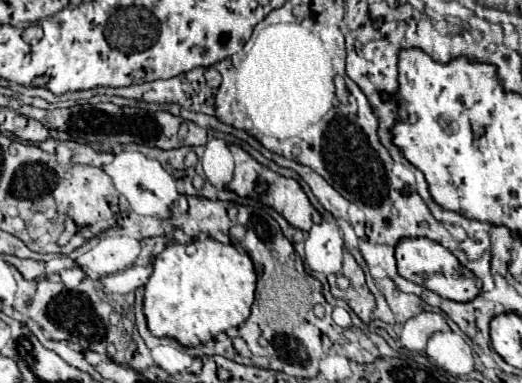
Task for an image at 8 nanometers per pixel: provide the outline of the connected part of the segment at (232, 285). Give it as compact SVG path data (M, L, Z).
M211 237L195 239L197 253L187 255L185 245L171 243L153 259L153 273L145 285L145 301L143 311L147 317L149 331L155 337L171 337L177 339L185 347L193 347L213 339L217 333L227 331L229 327L239 327L251 313L251 305L255 299L255 267L251 257L237 249L233 243L223 245Z

